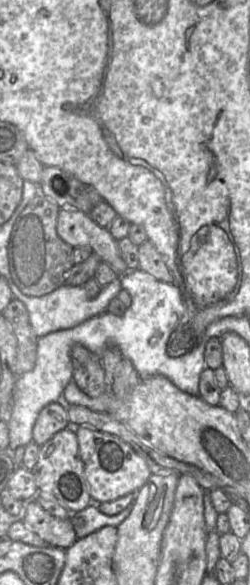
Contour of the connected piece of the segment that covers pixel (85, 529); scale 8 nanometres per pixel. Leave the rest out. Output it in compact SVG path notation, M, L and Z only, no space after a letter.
M90 503L86 508L71 513L70 521L74 527L77 539L83 538L104 526L117 526L130 514L132 504L127 506L122 512L115 515L105 515L96 503Z

